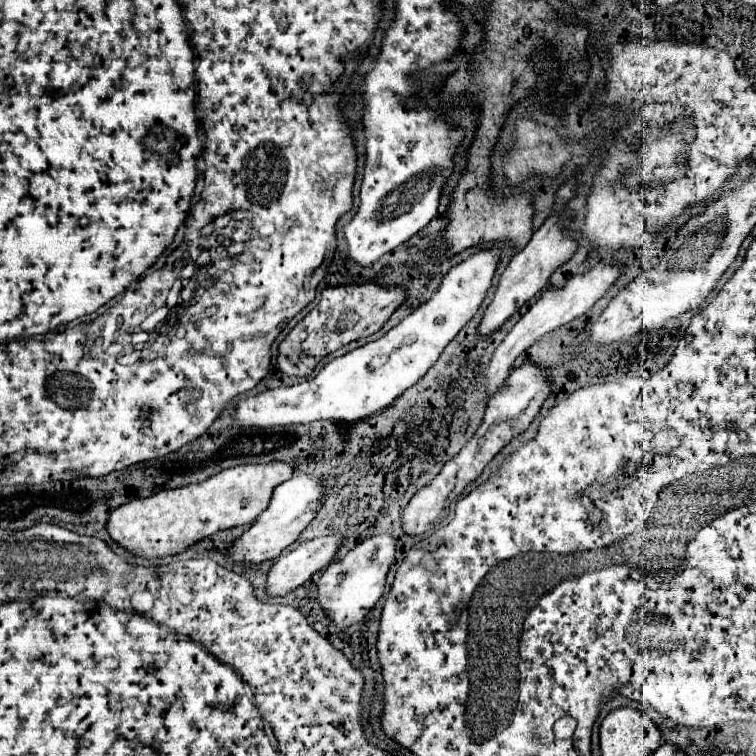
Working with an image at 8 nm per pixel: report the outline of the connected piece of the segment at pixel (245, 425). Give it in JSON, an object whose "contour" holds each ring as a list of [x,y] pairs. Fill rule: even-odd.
{"contour":[[[496,249],[470,255],[466,261],[448,271],[440,283],[440,289],[428,303],[414,309],[384,337],[330,361],[314,379],[306,379],[292,387],[268,389],[254,397],[242,399],[232,413],[234,427],[244,431],[312,423],[318,419],[356,421],[382,411],[426,375],[444,347],[474,317],[492,283],[498,259]]]}

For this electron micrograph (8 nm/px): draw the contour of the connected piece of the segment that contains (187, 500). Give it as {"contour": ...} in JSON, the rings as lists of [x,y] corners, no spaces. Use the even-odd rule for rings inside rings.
{"contour":[[[290,461],[236,465],[194,485],[160,491],[146,499],[132,499],[112,511],[106,527],[120,547],[140,557],[174,555],[220,529],[252,523],[268,507],[274,487],[290,479],[292,473],[294,465]]]}

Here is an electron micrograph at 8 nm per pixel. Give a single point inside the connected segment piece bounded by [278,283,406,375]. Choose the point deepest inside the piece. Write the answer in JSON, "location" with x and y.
{"location":[344,314]}

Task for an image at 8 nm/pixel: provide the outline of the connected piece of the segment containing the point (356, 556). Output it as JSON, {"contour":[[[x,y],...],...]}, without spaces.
{"contour":[[[376,535],[360,541],[352,551],[346,553],[344,559],[328,565],[328,569],[318,581],[318,601],[336,625],[346,627],[362,621],[368,615],[368,611],[380,601],[380,597],[384,595],[386,573],[394,561],[394,553],[396,553],[394,537]]]}

